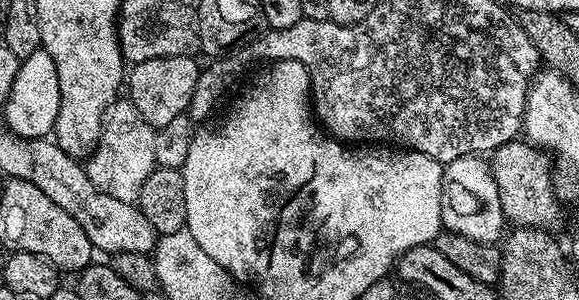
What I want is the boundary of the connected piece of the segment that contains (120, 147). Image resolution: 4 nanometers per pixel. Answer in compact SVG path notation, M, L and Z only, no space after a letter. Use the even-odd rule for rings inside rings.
M122 97L117 100L112 111L112 118L105 124L98 145L90 152L85 160L86 175L108 197L116 197L116 201L138 202L140 185L148 181L156 166L156 137L155 128L144 121L130 104L129 98Z

